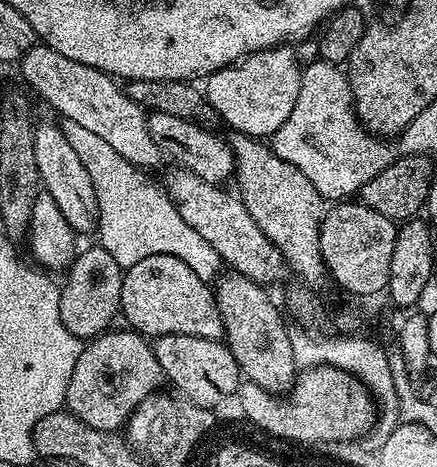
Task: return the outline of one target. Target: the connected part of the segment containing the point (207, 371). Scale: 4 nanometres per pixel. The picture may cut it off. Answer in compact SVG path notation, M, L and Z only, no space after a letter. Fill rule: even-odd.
M162 335L151 342L154 355L158 359L158 367L161 374L173 385L179 396L185 397L196 405L207 407L219 406L219 401L224 401L228 396L235 394L242 384L240 365L234 359L234 355L228 350L223 340L211 341L194 335Z

